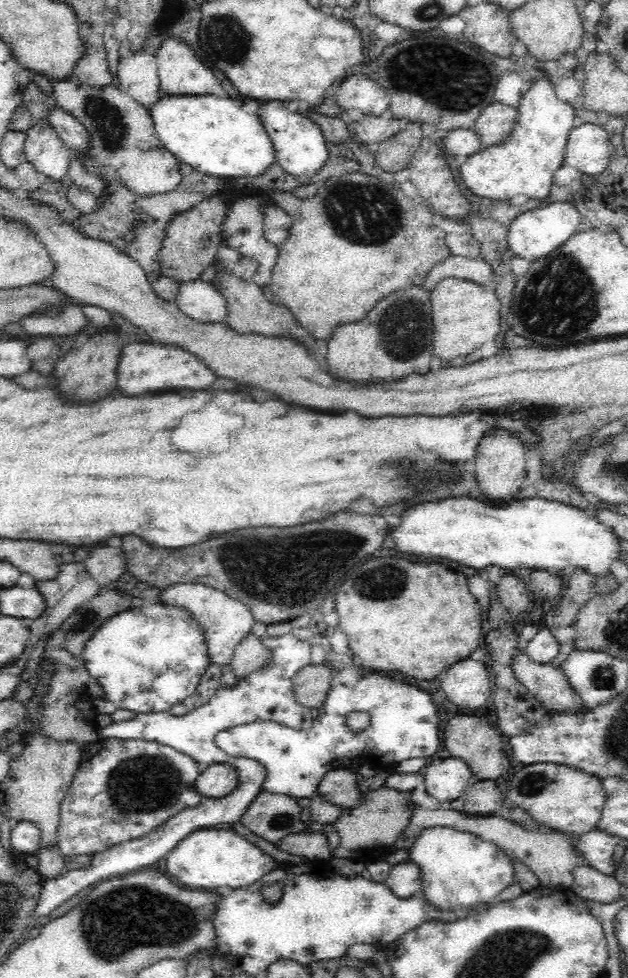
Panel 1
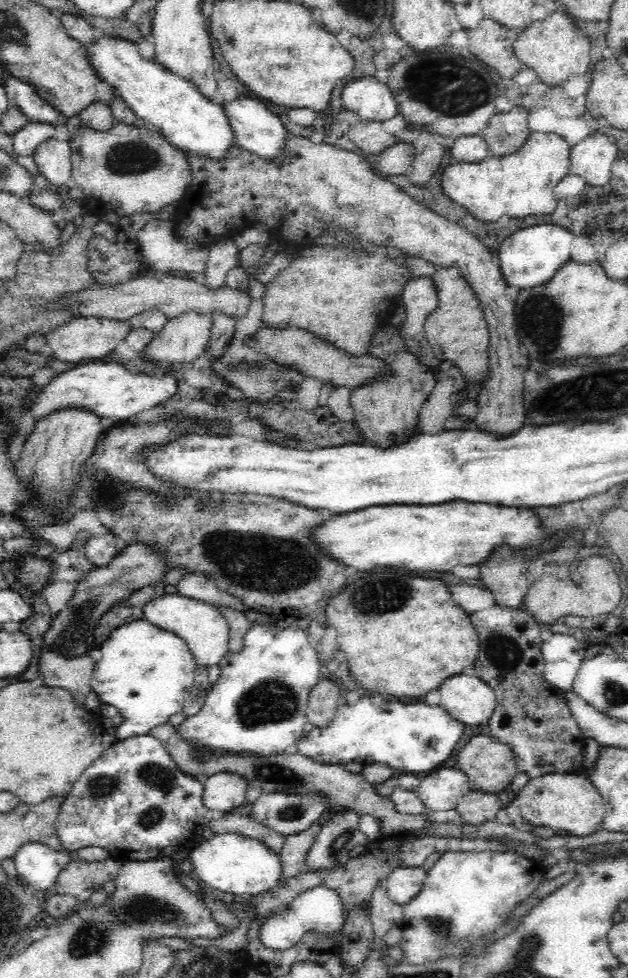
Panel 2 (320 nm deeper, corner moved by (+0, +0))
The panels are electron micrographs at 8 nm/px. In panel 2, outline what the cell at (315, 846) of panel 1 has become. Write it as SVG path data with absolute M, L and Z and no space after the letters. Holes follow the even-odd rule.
M238 810L231 813L216 815L210 822L209 828L214 835L223 833L237 833L261 841L272 851L280 853L285 837L265 825L259 824L252 815L244 815Z

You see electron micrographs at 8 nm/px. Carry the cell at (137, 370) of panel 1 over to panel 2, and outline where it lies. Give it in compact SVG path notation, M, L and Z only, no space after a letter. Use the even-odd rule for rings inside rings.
M89 362L86 366L71 366L66 372L58 373L44 387L36 385L30 392L30 412L34 420L60 409L88 409L102 418L130 418L142 410L154 408L160 402L177 396L176 380L172 376L148 376L148 374L130 374L122 364L116 362Z

